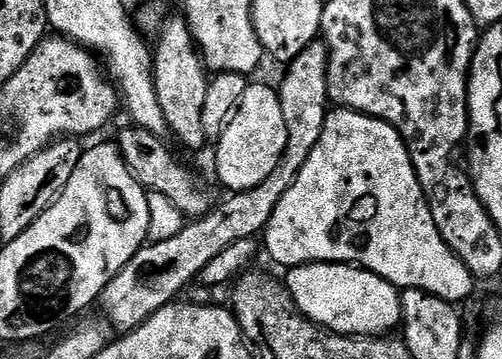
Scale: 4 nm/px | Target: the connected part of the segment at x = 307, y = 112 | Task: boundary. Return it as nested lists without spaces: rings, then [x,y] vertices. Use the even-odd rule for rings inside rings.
[[[317,41],[306,45],[306,49],[302,49],[302,53],[298,53],[298,57],[294,57],[294,61],[287,64],[285,71],[288,72],[285,73],[284,80],[278,83],[282,101],[282,117],[286,117],[286,133],[288,134],[282,161],[278,161],[274,173],[270,173],[270,177],[266,177],[266,181],[262,181],[262,185],[254,185],[254,189],[229,194],[227,196],[229,199],[225,203],[217,202],[208,214],[185,222],[184,228],[175,237],[157,243],[149,242],[141,247],[138,253],[134,253],[132,260],[106,285],[102,296],[102,304],[104,303],[105,309],[108,310],[109,317],[107,316],[107,318],[117,332],[127,333],[140,327],[151,315],[158,313],[158,309],[173,302],[179,296],[176,294],[187,283],[195,284],[199,273],[206,265],[209,265],[210,261],[214,260],[214,257],[223,250],[230,249],[236,241],[242,241],[243,238],[256,239],[259,231],[261,234],[267,228],[270,217],[274,217],[274,209],[278,209],[278,201],[282,201],[282,197],[286,197],[286,189],[290,189],[290,185],[294,185],[298,173],[302,173],[302,165],[306,165],[306,157],[310,157],[314,145],[318,145],[318,137],[322,137],[324,122],[330,110],[327,43]]]

